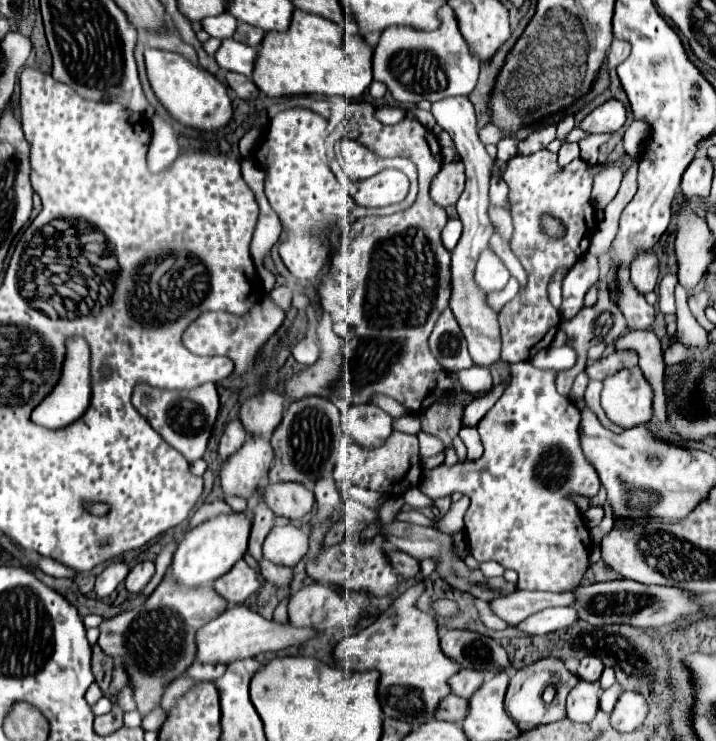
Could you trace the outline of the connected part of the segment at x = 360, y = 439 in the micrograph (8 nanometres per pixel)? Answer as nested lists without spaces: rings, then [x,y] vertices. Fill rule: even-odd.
[[[360,404],[348,408],[348,414],[344,418],[344,430],[358,444],[366,448],[376,448],[390,436],[392,422],[394,418],[376,404]]]

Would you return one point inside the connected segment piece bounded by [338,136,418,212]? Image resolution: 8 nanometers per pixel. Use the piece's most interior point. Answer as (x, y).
(362, 162)

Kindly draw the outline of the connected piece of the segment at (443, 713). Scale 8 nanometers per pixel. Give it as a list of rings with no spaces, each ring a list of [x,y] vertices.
[[[448,694],[446,700],[438,704],[436,718],[438,718],[438,720],[450,720],[450,722],[460,724],[460,722],[464,720],[466,712],[468,712],[468,700],[458,698],[458,696],[454,696],[454,694]]]

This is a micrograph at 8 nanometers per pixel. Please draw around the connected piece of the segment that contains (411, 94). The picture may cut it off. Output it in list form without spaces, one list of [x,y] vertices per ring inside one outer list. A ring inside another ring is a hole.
[[[444,4],[438,10],[438,16],[442,18],[442,24],[440,24],[440,28],[436,28],[432,32],[412,32],[412,28],[404,28],[404,26],[386,28],[380,36],[378,48],[374,50],[374,80],[386,84],[390,94],[402,104],[418,104],[420,100],[436,102],[436,100],[442,100],[448,96],[458,96],[458,94],[468,96],[476,86],[480,64],[468,52],[468,44],[464,44],[464,38],[460,36],[452,8],[448,4]]]

